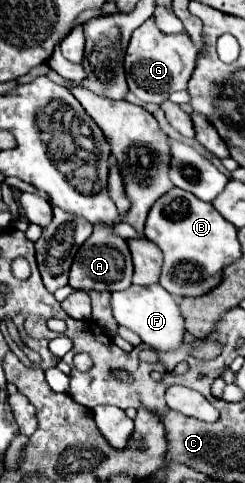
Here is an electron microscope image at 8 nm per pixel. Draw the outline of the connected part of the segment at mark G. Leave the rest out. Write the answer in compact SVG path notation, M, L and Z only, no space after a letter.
M154 18L146 20L130 40L130 46L126 50L126 80L132 94L136 94L144 102L156 102L166 100L170 92L174 90L186 90L186 84L192 76L192 68L196 64L196 46L192 44L190 36L186 34L164 34L156 28Z

